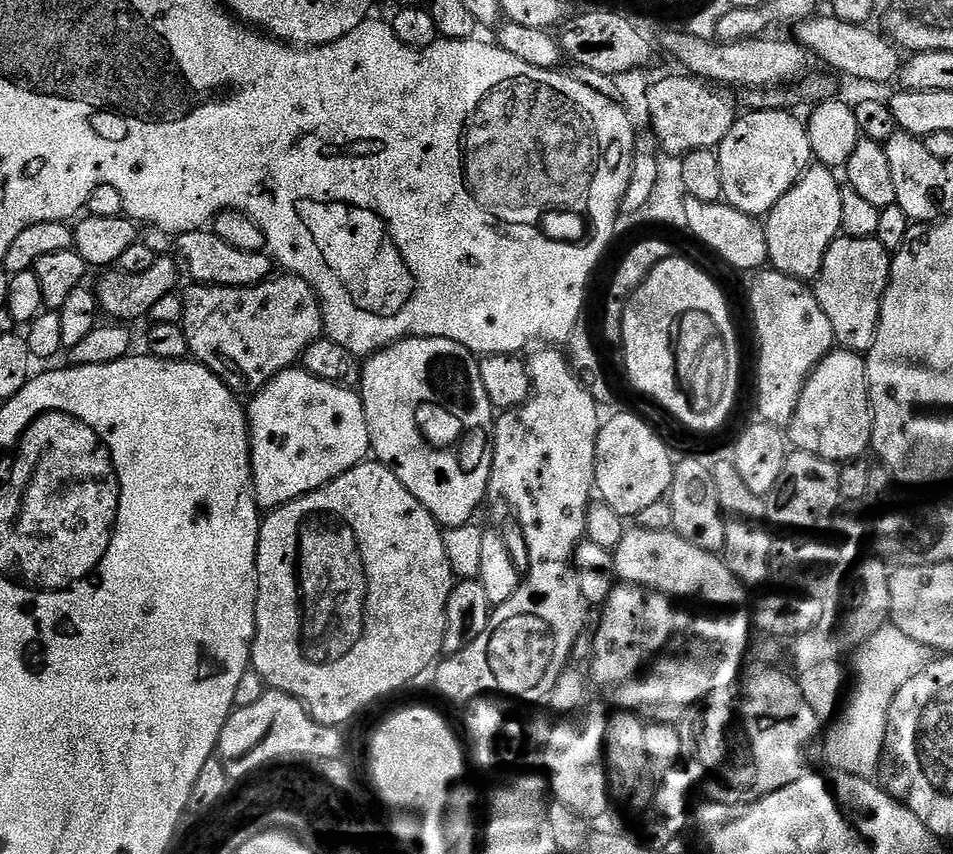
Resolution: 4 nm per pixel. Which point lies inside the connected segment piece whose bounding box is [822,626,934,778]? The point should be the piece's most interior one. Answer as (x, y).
(884, 663)

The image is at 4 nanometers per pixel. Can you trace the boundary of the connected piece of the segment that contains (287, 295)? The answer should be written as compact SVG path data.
M276 274L249 288L218 288L197 283L193 283L191 287L182 292L182 327L191 359L197 364L205 364L234 393L259 392L279 372L293 367L303 357L310 342L321 339L324 319L320 299L316 296L316 291L302 278L291 274Z

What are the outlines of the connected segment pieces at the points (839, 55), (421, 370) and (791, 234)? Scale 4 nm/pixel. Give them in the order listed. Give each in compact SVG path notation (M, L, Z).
M813 14L799 21L794 28L796 43L801 44L815 59L817 56L822 63L829 64L833 68L829 69L841 77L853 76L856 80L869 80L872 84L884 84L891 76L893 79L897 75L902 66L902 56L897 45L883 31L875 32L872 26L842 22L831 14L820 15Z
M409 336L367 357L359 369L359 380L360 401L366 414L375 459L386 465L398 482L402 482L402 486L406 486L406 490L426 506L437 524L455 526L469 523L480 500L480 492L482 496L484 490L484 480L479 472L480 467L485 467L486 453L490 448L488 427L494 412L494 405L480 381L473 353L450 338Z
M819 162L805 167L801 172L799 180L778 198L776 205L766 213L763 221L764 238L768 243L768 264L777 272L787 272L789 274L800 274L800 271L812 260L812 251L816 248L816 243L820 240L820 231L828 224L828 219L833 219L840 203L841 181L836 181L836 176L831 167Z

